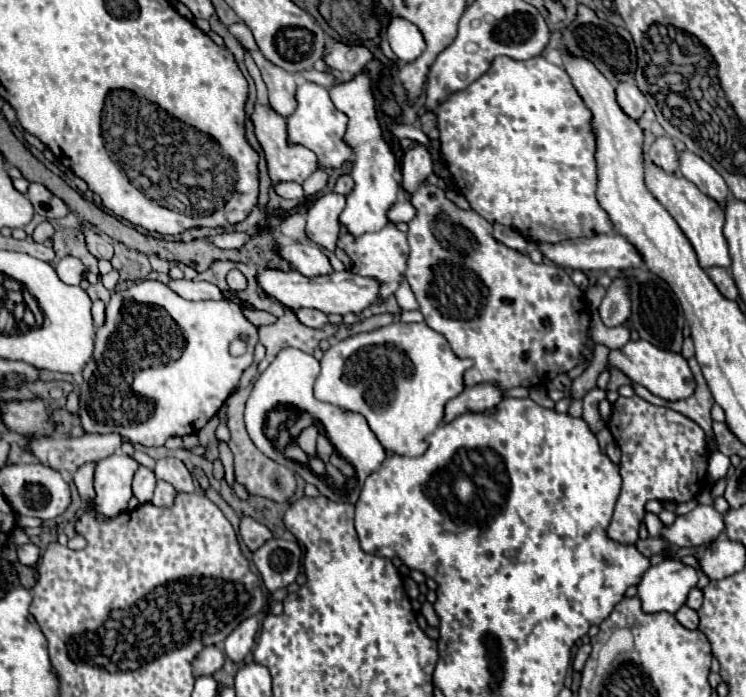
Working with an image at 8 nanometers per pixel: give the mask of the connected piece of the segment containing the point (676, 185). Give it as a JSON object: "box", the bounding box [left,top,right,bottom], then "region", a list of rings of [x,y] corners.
{"box":[644,157,730,269],"region":[[[644,157],[644,183],[648,191],[662,203],[662,207],[674,217],[678,227],[684,231],[688,241],[692,243],[700,267],[708,269],[712,265],[718,267],[730,267],[730,257],[728,257],[728,243],[722,235],[722,211],[708,199],[692,181],[688,181],[682,175],[676,173],[666,173],[662,167],[654,165],[648,157]]]}

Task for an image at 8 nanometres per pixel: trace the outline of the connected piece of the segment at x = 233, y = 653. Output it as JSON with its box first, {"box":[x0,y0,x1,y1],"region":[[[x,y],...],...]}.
{"box":[224,616,260,663],"region":[[[257,616],[244,619],[224,641],[224,653],[230,661],[234,663],[242,663],[246,659],[246,655],[250,653],[256,633],[258,633],[260,621]]]}

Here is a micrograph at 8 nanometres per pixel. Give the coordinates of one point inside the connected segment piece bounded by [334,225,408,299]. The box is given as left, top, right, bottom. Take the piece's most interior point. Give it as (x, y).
(382, 255)

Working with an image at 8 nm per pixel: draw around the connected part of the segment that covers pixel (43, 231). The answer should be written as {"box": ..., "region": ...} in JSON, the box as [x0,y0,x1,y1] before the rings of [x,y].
{"box":[32,221,52,243],"region":[[[44,221],[44,223],[40,223],[40,225],[36,227],[36,231],[32,233],[32,239],[34,239],[36,243],[44,243],[50,235],[52,235],[52,225],[50,225],[48,221]]]}

